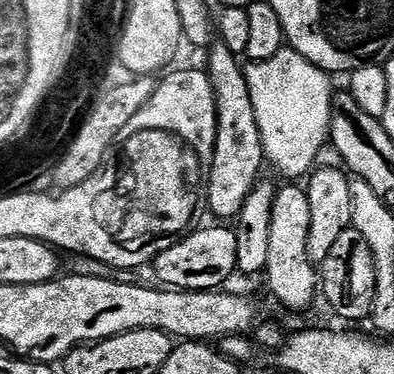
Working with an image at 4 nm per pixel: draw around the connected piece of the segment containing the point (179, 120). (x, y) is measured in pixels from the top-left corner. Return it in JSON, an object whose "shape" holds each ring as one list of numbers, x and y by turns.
{"shape":[[178,70,175,74,167,73,166,79,157,83,154,94,147,100,142,110,132,116,128,128,148,128,148,130,168,130,178,132,182,136,196,137,192,140,192,148,200,152,202,145,206,145,206,154,214,154,218,143,218,103,214,100,214,85,210,82,210,75,202,70]]}

